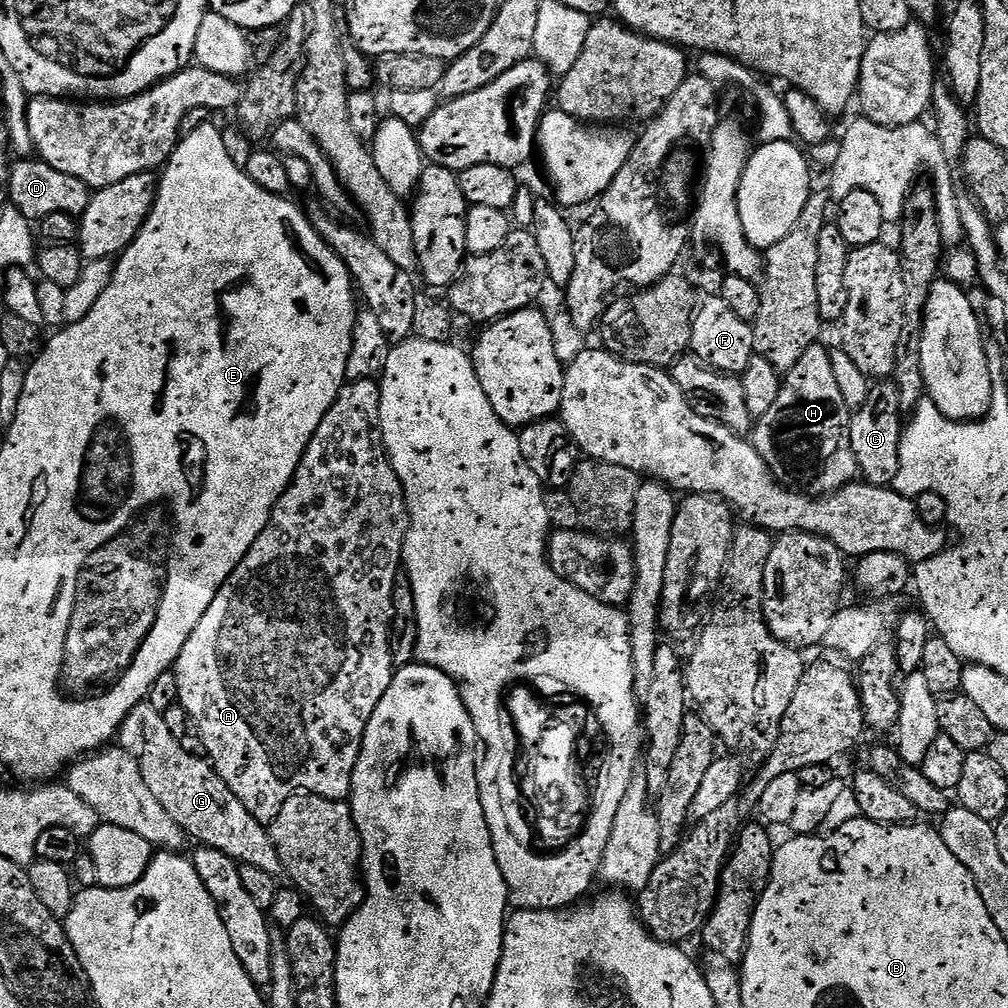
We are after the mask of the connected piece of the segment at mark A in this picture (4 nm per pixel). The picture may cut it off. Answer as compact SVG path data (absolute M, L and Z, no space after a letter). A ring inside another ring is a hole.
M354 380L345 383L344 389L338 394L338 398L334 402L334 406L330 406L330 410L326 414L326 418L322 418L322 422L318 426L318 430L314 434L314 438L308 443L308 448L304 451L304 457L300 459L298 470L294 474L291 484L288 489L282 494L282 498L274 506L270 522L266 526L266 530L262 530L262 534L258 534L258 538L254 542L254 546L250 546L250 550L246 554L246 558L242 558L242 562L232 572L232 576L220 588L220 592L214 598L214 602L210 606L210 610L206 610L206 614L202 614L202 622L198 622L198 626L194 630L194 634L190 634L190 638L186 642L186 646L182 646L182 654L177 658L174 665L176 673L176 681L178 682L178 690L180 698L178 704L186 709L190 714L190 718L195 722L196 729L200 735L200 741L204 743L204 752L207 759L210 761L213 768L224 780L228 789L242 802L242 806L246 806L246 810L250 812L252 817L260 821L261 824L268 826L275 820L276 815L282 810L282 806L291 796L299 796L307 794L309 796L321 796L327 800L342 800L349 799L352 790L352 775L354 774L354 766L360 757L360 741L364 739L364 731L370 722L370 718L374 714L374 710L378 706L378 702L382 698L382 694L386 694L386 690L392 681L392 651L393 641L388 641L388 619L392 616L392 595L396 592L396 575L401 575L402 565L401 556L403 554L403 544L406 534L408 533L408 504L404 500L404 491L400 485L400 480L394 474L392 464L388 460L388 453L384 451L384 439L382 438L382 430L380 429L380 386L376 380Z

